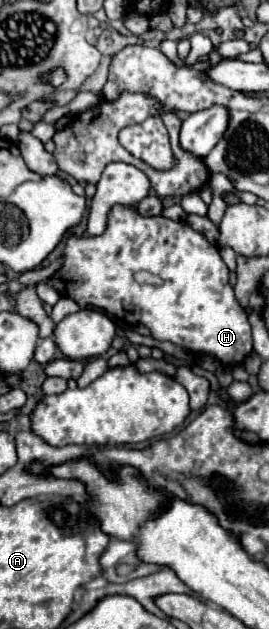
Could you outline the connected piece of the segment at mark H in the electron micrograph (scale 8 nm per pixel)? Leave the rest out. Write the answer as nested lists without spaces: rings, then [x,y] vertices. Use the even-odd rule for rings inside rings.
[[[114,205],[114,209],[110,209],[110,217],[102,235],[68,237],[62,267],[54,271],[52,277],[46,279],[46,283],[52,285],[60,295],[66,295],[68,289],[68,297],[74,299],[82,309],[92,305],[128,325],[142,323],[150,329],[156,341],[172,341],[192,353],[214,355],[224,365],[236,367],[252,351],[250,321],[228,283],[228,267],[224,265],[218,247],[212,245],[202,233],[194,231],[186,221],[172,221],[164,215],[142,217],[136,207]],[[142,269],[160,277],[162,283],[138,283],[134,279],[134,273]]]

